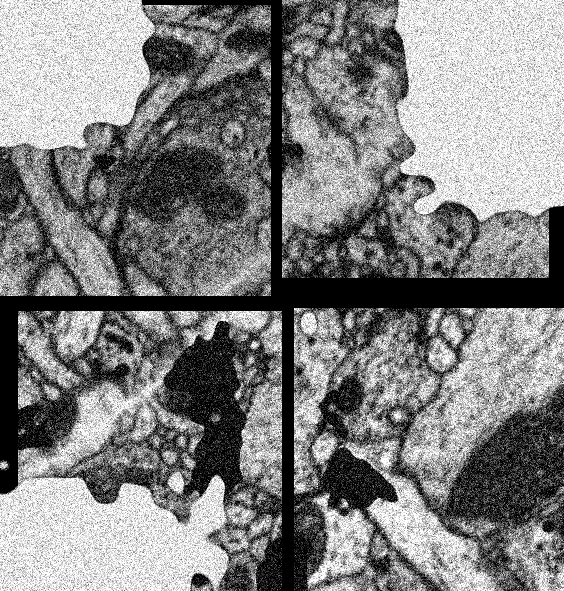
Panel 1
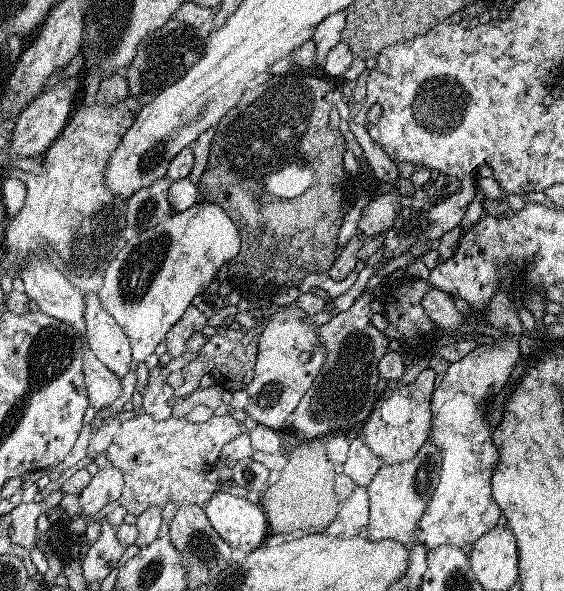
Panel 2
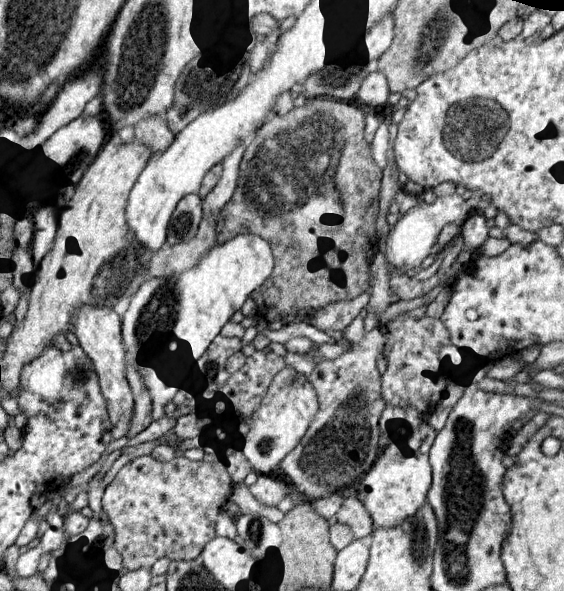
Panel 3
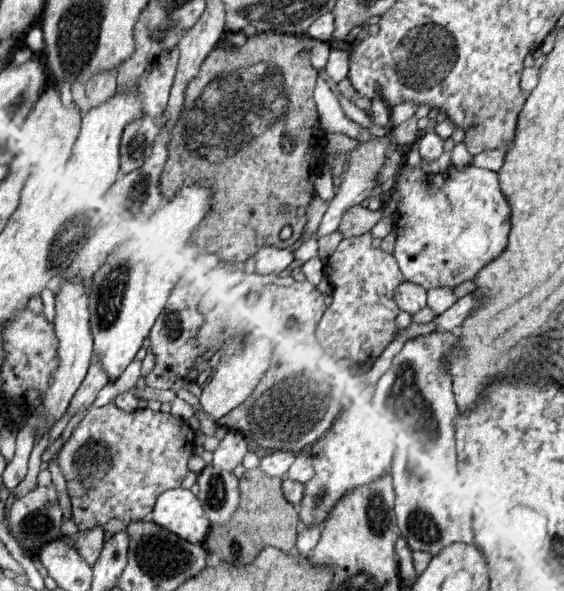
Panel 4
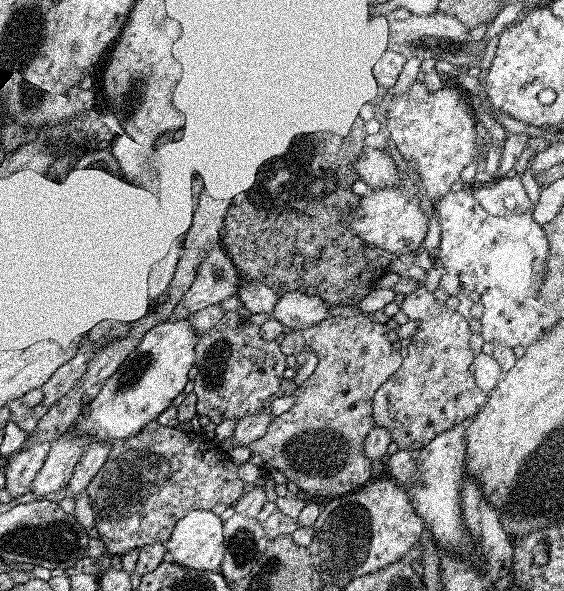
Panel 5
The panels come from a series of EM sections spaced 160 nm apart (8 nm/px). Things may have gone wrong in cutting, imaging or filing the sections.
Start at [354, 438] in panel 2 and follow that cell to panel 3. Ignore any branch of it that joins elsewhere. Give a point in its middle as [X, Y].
[352, 513]

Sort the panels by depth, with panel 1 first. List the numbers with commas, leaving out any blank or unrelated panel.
1, 5, 4, 3, 2

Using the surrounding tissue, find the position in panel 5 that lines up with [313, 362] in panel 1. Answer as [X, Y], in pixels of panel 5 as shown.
[367, 365]

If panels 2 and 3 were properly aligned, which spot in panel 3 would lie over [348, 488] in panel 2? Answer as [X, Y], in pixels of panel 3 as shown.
[353, 533]

